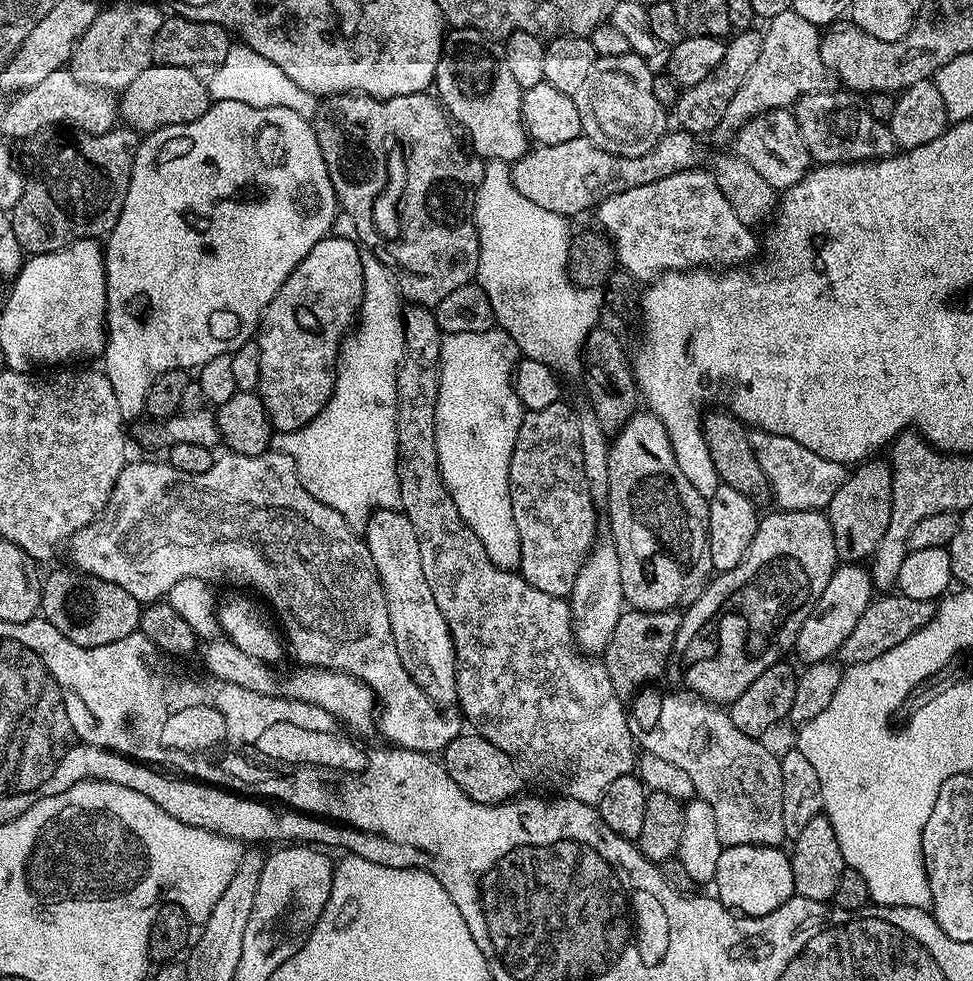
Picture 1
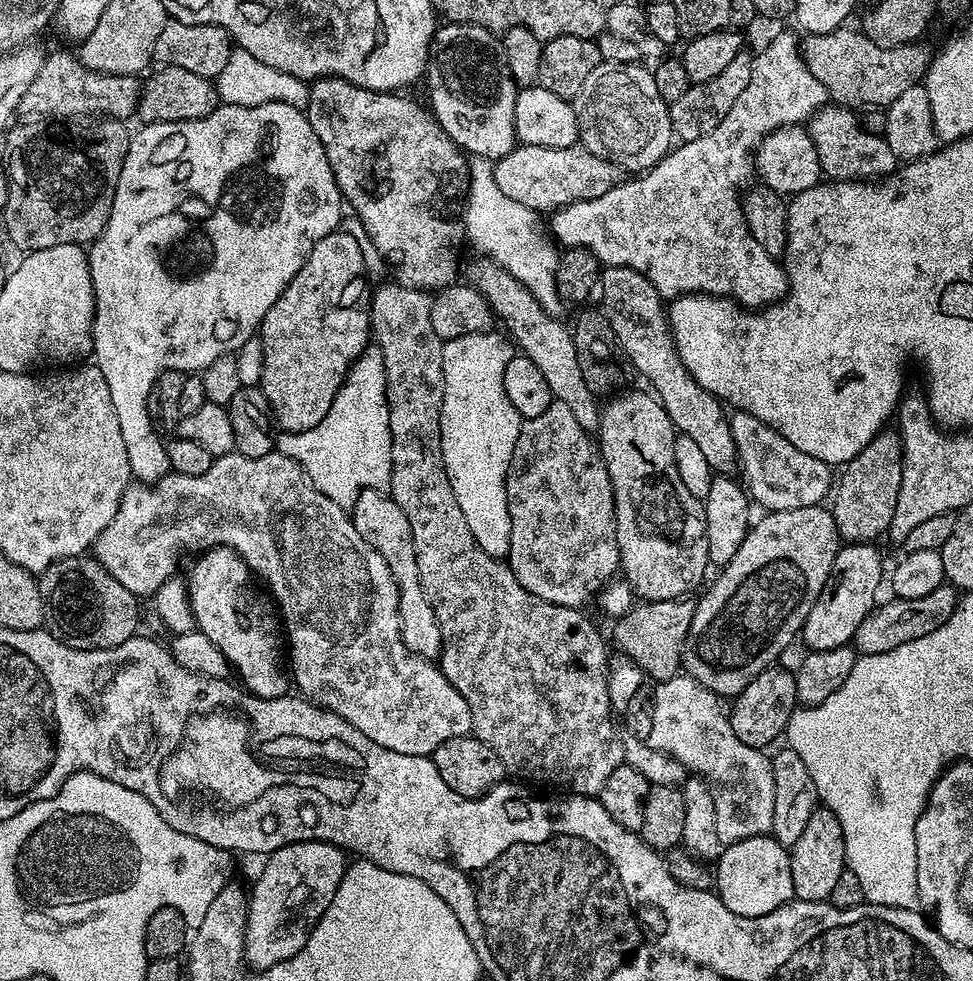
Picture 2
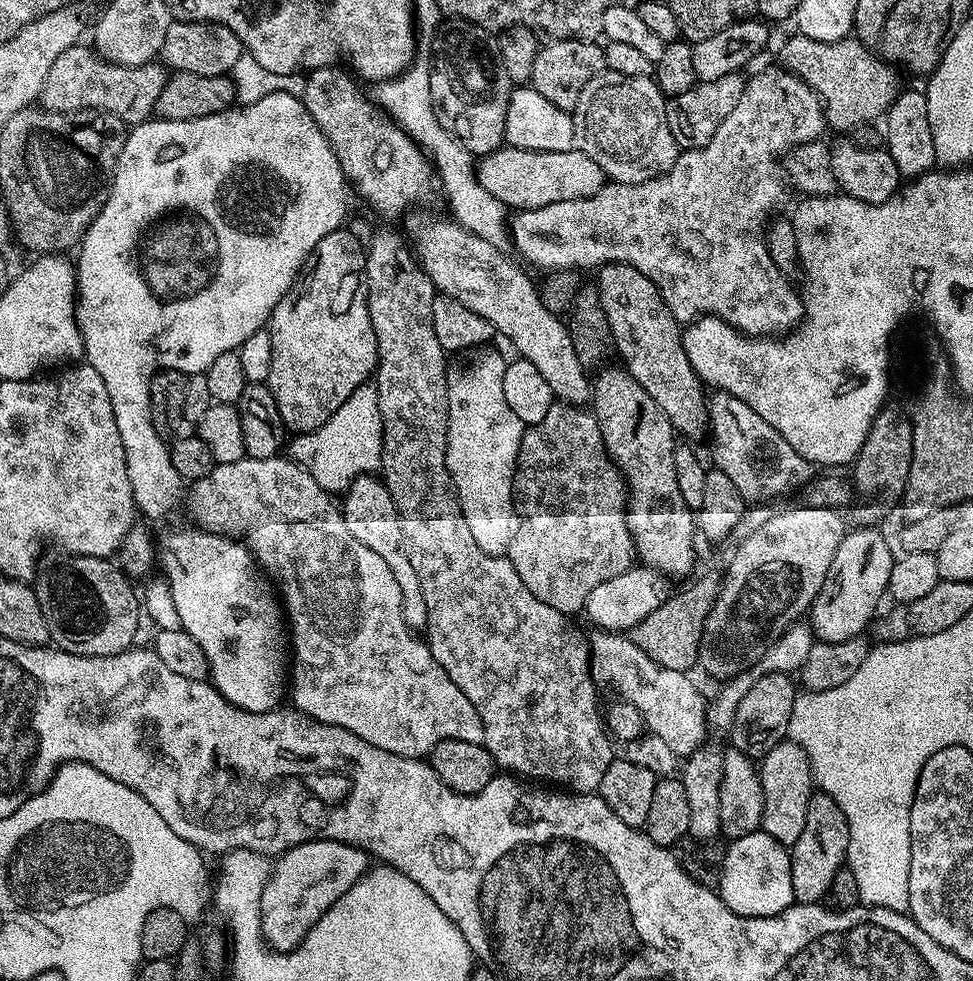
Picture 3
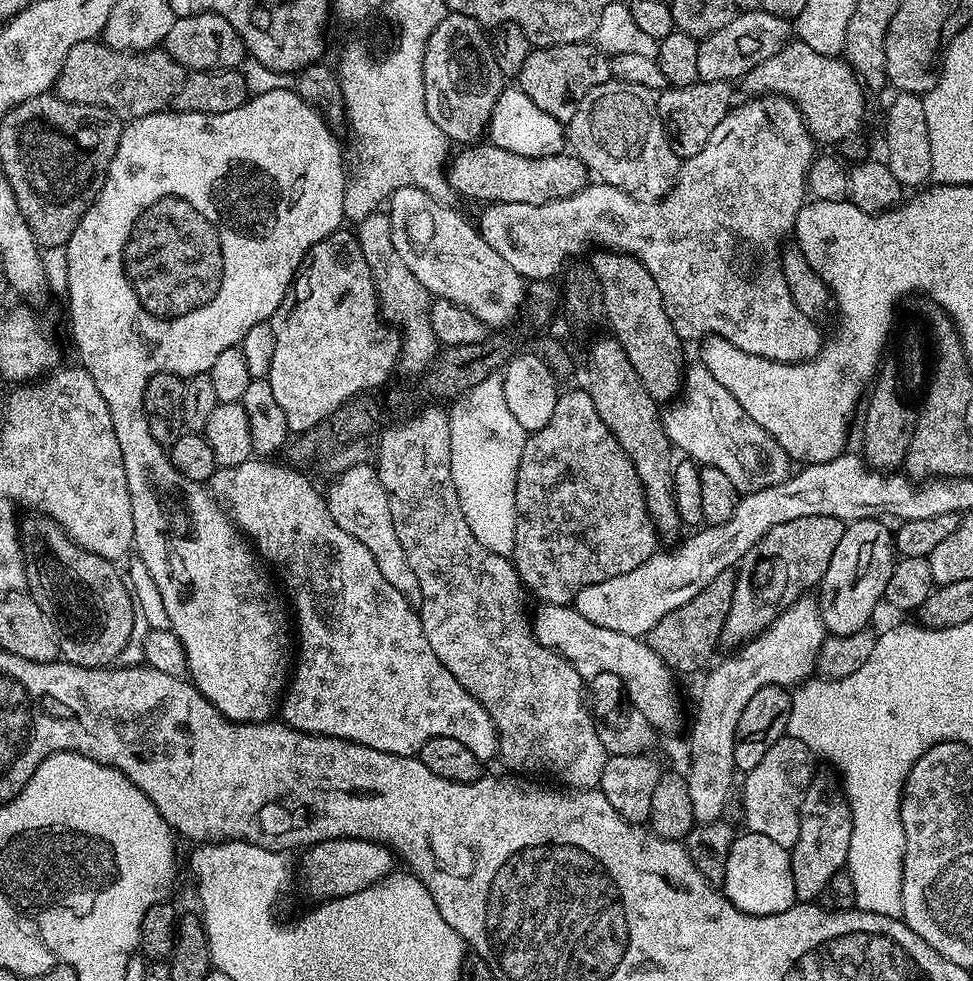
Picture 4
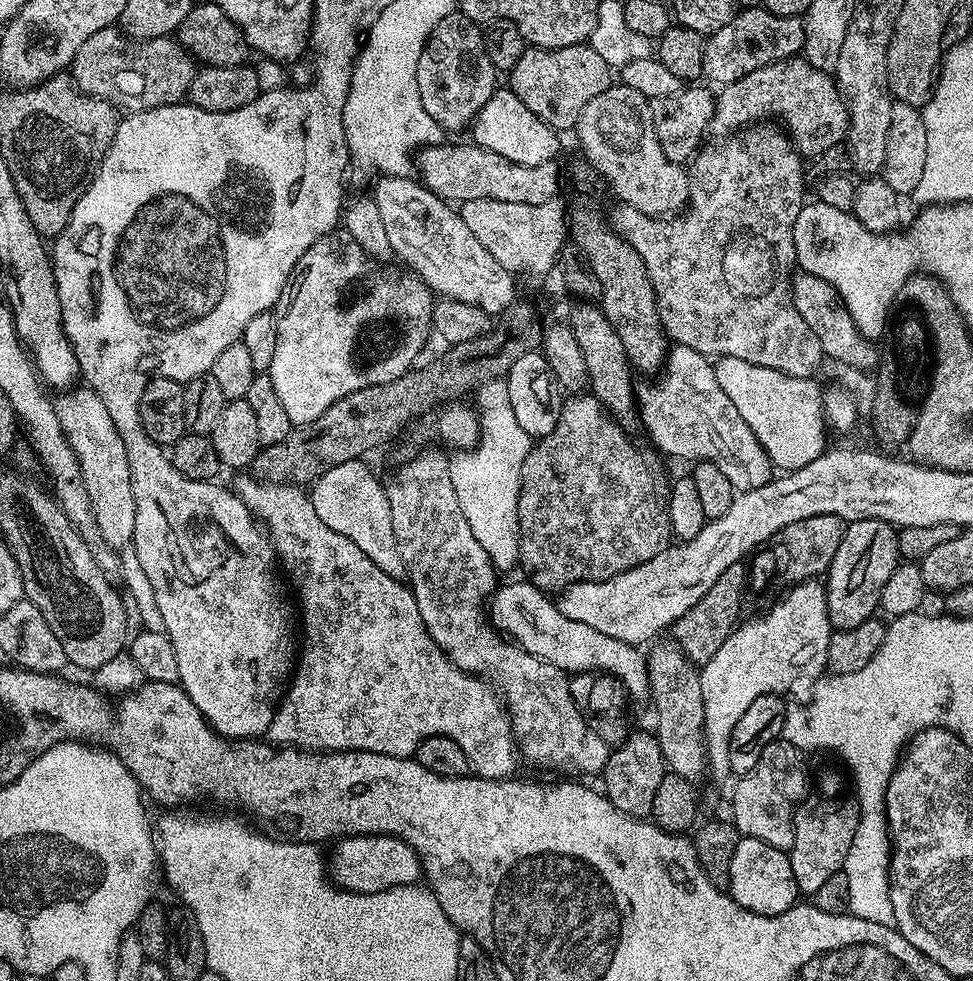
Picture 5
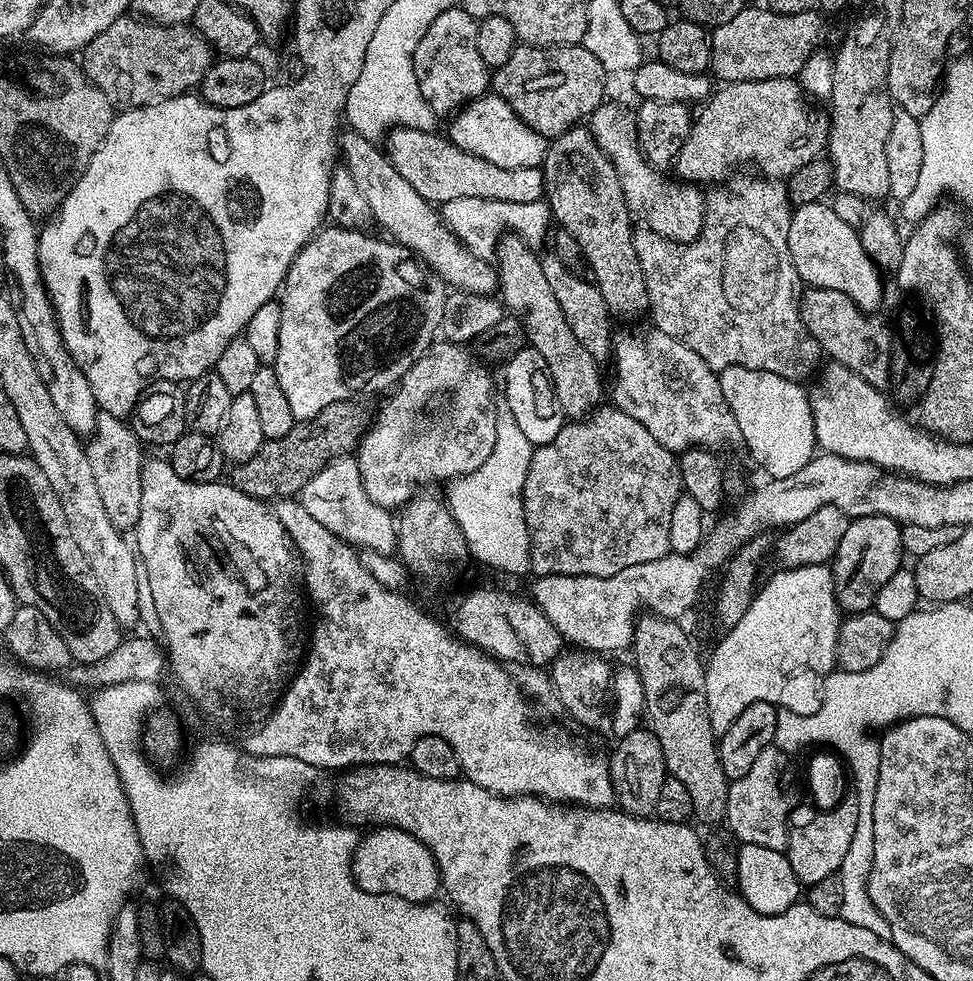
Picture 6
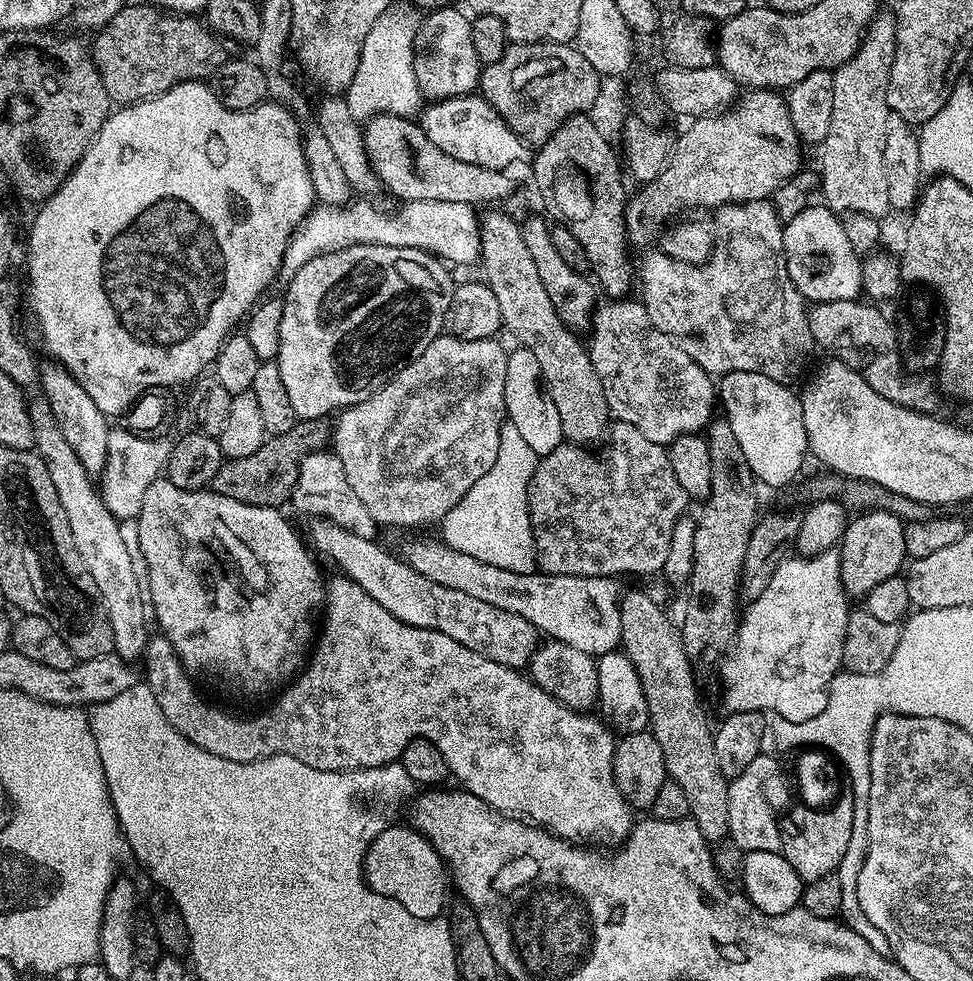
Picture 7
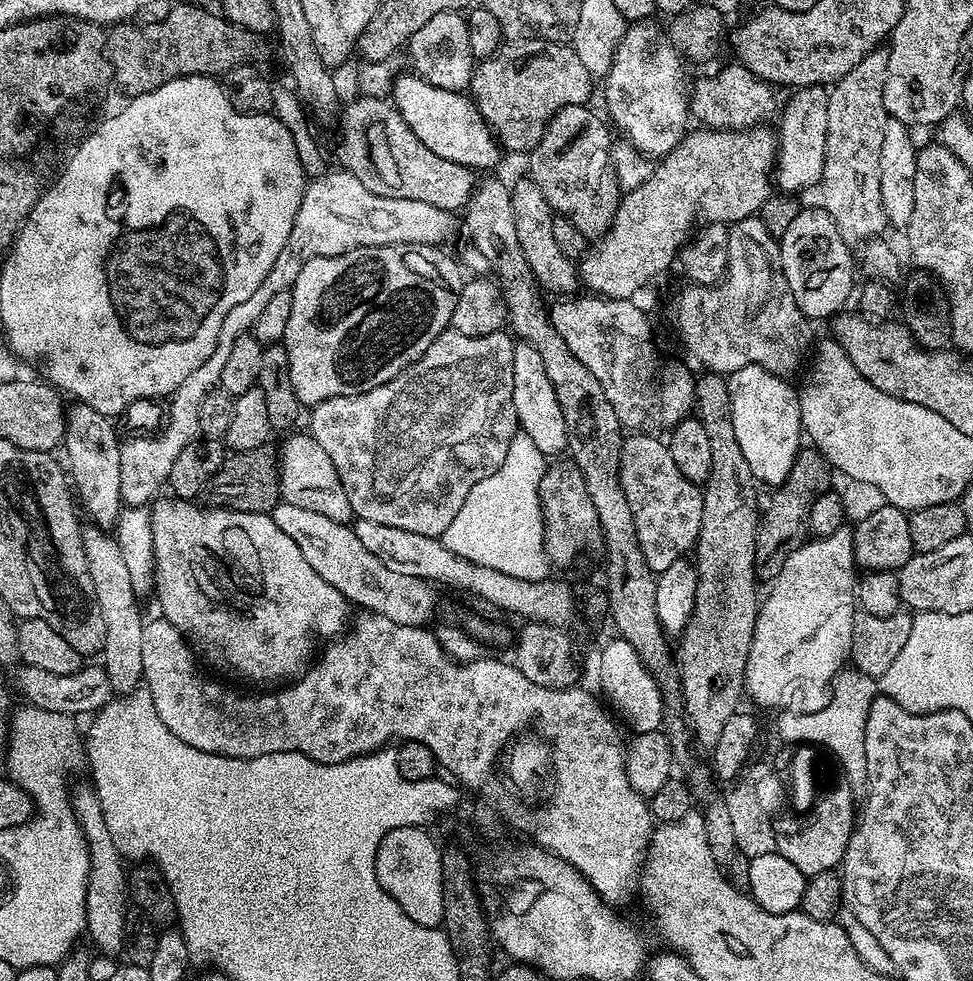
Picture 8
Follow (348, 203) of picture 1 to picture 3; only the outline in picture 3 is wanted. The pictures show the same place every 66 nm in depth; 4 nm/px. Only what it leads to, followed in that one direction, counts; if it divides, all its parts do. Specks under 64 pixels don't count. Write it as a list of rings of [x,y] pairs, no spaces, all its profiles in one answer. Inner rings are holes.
[[[343,67],[315,68],[304,76],[302,99],[306,110],[310,110],[310,118],[318,122],[318,130],[322,130],[326,142],[330,142],[342,166],[344,179],[354,189],[355,195],[357,192],[380,216],[403,217],[412,208],[411,204],[416,204],[423,196],[431,194],[432,184],[434,188],[434,165],[424,149],[391,116],[381,111],[369,97],[368,101],[360,93],[359,86],[361,87]]]

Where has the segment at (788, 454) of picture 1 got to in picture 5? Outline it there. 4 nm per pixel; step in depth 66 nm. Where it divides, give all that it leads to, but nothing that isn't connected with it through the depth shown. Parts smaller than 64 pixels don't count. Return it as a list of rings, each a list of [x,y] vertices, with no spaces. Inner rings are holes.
[[[673,343],[659,375],[649,384],[641,383],[637,387],[636,407],[639,421],[644,422],[649,438],[661,453],[665,452],[665,457],[677,456],[687,462],[714,462],[714,466],[730,478],[737,493],[766,486],[766,482],[774,479],[771,458],[758,438],[754,438],[750,426],[746,426],[742,414],[738,414],[734,402],[726,398],[726,390],[718,386],[713,361],[698,354],[698,350]]]

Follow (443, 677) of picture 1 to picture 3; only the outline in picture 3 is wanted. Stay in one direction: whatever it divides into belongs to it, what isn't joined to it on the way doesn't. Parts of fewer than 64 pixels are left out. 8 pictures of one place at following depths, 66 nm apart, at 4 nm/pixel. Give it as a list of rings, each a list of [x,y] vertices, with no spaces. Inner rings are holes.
[[[372,474],[358,477],[343,493],[342,515],[350,534],[354,534],[358,542],[370,546],[370,550],[374,550],[374,554],[378,554],[378,558],[390,566],[390,574],[394,574],[394,582],[398,582],[398,590],[402,590],[402,614],[406,618],[406,626],[414,630],[423,629],[428,623],[426,598],[422,598],[418,573],[414,571],[414,566],[410,566],[410,558],[404,549],[404,535],[400,529],[400,515],[396,512],[392,495],[383,479]]]

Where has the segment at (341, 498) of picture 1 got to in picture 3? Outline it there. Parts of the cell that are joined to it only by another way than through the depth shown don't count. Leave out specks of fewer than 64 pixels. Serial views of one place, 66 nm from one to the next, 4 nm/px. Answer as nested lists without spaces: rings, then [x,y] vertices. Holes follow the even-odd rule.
[[[371,383],[362,385],[318,430],[293,435],[291,459],[304,468],[330,494],[343,494],[360,476],[375,473],[380,466],[384,423],[378,394]]]

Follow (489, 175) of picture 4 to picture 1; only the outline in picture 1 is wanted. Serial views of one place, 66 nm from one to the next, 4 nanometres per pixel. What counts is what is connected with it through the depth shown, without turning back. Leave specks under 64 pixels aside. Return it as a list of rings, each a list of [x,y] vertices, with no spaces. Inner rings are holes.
[[[669,130],[656,143],[654,150],[638,158],[626,158],[594,146],[581,134],[570,142],[533,147],[511,165],[512,181],[522,198],[530,198],[530,202],[542,206],[542,210],[573,218],[572,216],[586,211],[587,208],[588,211],[595,209],[596,205],[614,194],[634,190],[634,186],[653,184],[675,172],[685,172],[688,168],[697,167],[701,162],[696,140],[693,133]]]

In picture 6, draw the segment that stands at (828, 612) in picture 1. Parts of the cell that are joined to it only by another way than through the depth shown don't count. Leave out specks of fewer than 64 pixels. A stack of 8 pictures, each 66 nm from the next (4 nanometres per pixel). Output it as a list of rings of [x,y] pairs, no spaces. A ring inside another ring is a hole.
[[[858,516],[849,523],[830,561],[836,601],[845,613],[867,612],[875,605],[878,590],[902,567],[906,553],[902,546],[901,525],[885,516]]]

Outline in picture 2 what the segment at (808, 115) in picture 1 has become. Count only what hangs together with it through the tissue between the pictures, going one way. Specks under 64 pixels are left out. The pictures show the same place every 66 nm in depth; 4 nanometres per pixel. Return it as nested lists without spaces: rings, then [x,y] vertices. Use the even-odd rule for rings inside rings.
[[[828,102],[825,108],[820,108],[812,116],[812,121],[806,124],[810,138],[818,150],[818,160],[820,171],[829,181],[834,180],[867,180],[869,182],[879,181],[891,172],[896,171],[898,161],[894,150],[886,143],[883,135],[879,131],[871,132],[868,128],[860,125],[860,120],[855,111],[851,108],[843,107],[835,102]]]

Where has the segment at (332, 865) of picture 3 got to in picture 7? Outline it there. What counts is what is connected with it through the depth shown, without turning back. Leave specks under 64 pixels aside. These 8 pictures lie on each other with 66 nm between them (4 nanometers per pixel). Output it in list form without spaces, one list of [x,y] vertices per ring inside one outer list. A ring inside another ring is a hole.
[[[411,826],[395,827],[384,828],[368,847],[364,856],[364,879],[378,894],[394,898],[410,910],[414,918],[435,920],[445,911],[444,895],[448,888],[450,892],[450,876],[444,860],[423,832],[417,832]]]

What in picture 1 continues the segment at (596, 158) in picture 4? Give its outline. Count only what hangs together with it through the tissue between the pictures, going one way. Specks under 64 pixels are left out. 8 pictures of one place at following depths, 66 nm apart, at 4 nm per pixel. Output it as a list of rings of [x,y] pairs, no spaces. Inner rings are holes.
[[[627,52],[618,58],[599,57],[594,70],[582,81],[576,92],[578,118],[582,118],[582,134],[594,146],[610,154],[638,158],[650,150],[670,128],[669,113],[654,98],[654,69],[643,56]]]

